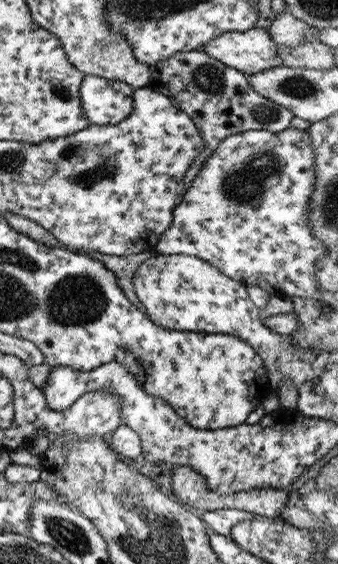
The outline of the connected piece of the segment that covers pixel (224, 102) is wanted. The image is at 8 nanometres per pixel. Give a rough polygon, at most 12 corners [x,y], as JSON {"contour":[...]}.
{"contour":[[201,50],[149,64],[204,142],[186,188],[226,136],[279,132],[289,109]]}

